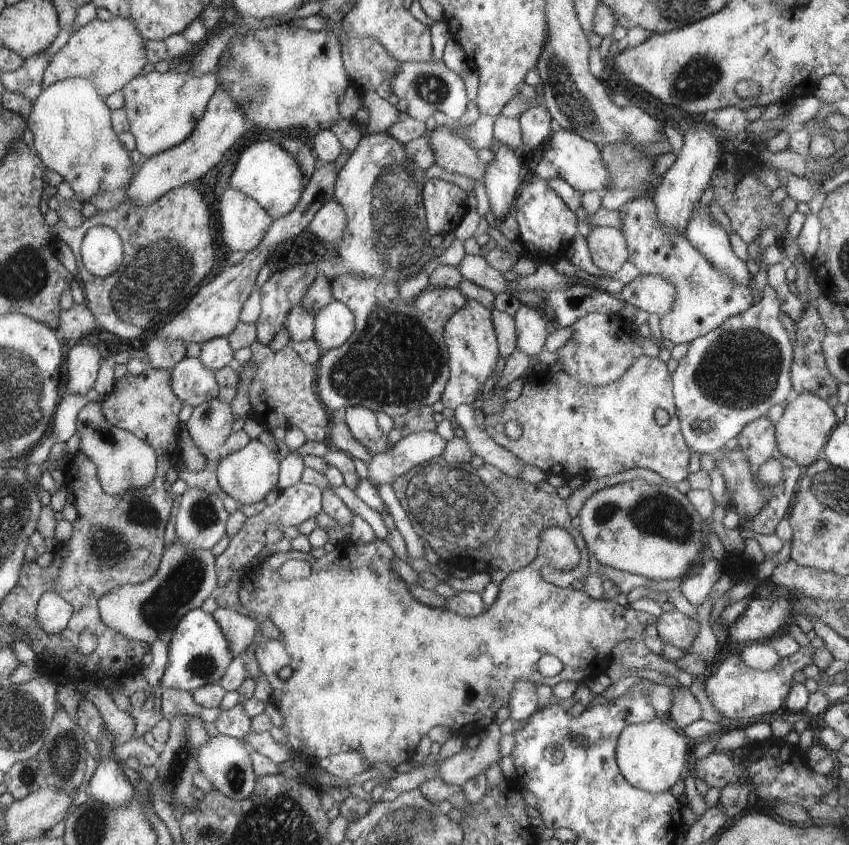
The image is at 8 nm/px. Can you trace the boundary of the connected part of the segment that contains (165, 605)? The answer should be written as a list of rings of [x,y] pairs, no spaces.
[[[175,541],[167,546],[154,577],[135,586],[124,585],[108,591],[99,600],[99,613],[108,627],[132,641],[154,642],[160,638],[169,648],[177,622],[187,612],[200,609],[202,603],[214,595],[218,584],[214,554]]]

